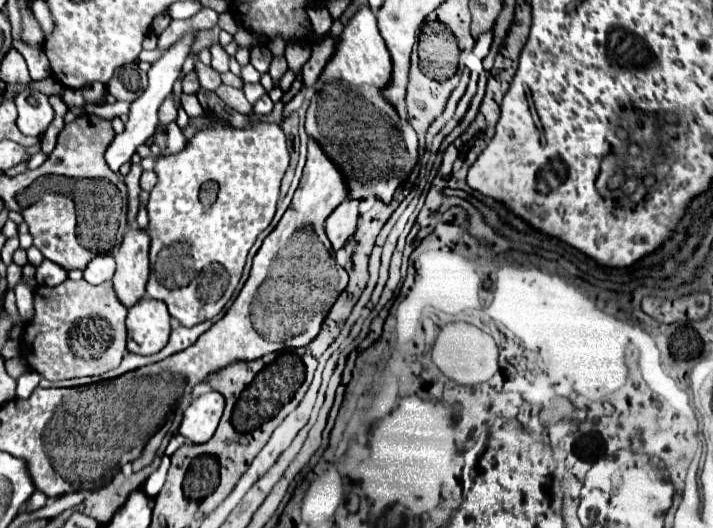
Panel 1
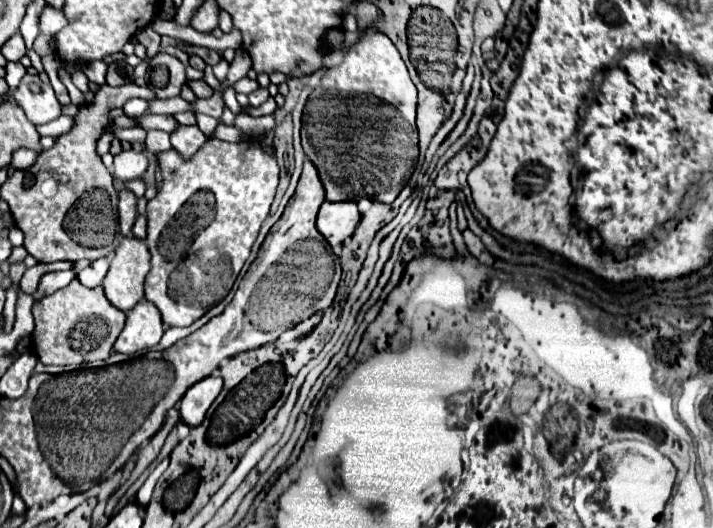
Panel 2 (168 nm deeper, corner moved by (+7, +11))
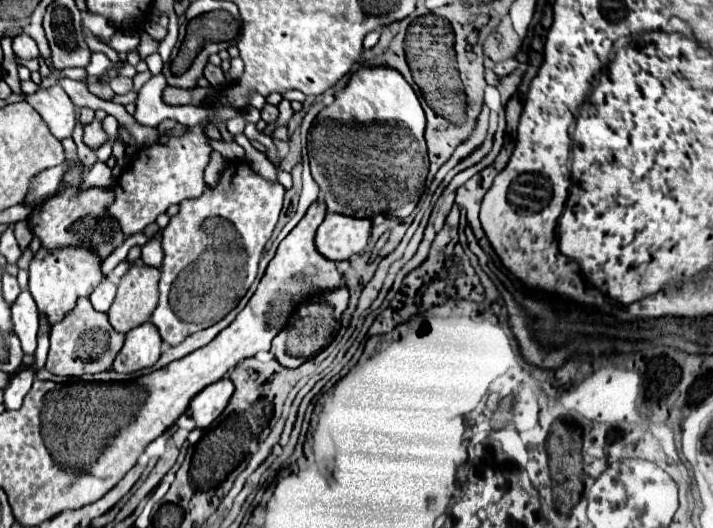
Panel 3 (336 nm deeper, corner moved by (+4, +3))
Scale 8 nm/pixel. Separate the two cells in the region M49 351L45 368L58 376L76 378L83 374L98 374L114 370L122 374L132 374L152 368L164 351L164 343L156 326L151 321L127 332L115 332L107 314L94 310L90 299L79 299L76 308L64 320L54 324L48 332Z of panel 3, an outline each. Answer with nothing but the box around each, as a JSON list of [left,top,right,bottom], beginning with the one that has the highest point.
[[45,299,125,378],[112,321,164,374]]

